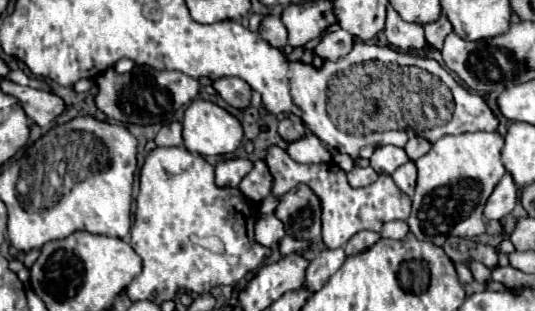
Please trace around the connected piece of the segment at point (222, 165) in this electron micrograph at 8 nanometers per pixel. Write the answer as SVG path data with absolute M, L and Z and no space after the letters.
M234 158L234 160L222 160L214 168L214 180L220 188L226 186L238 186L240 180L252 170L252 162L246 158Z

